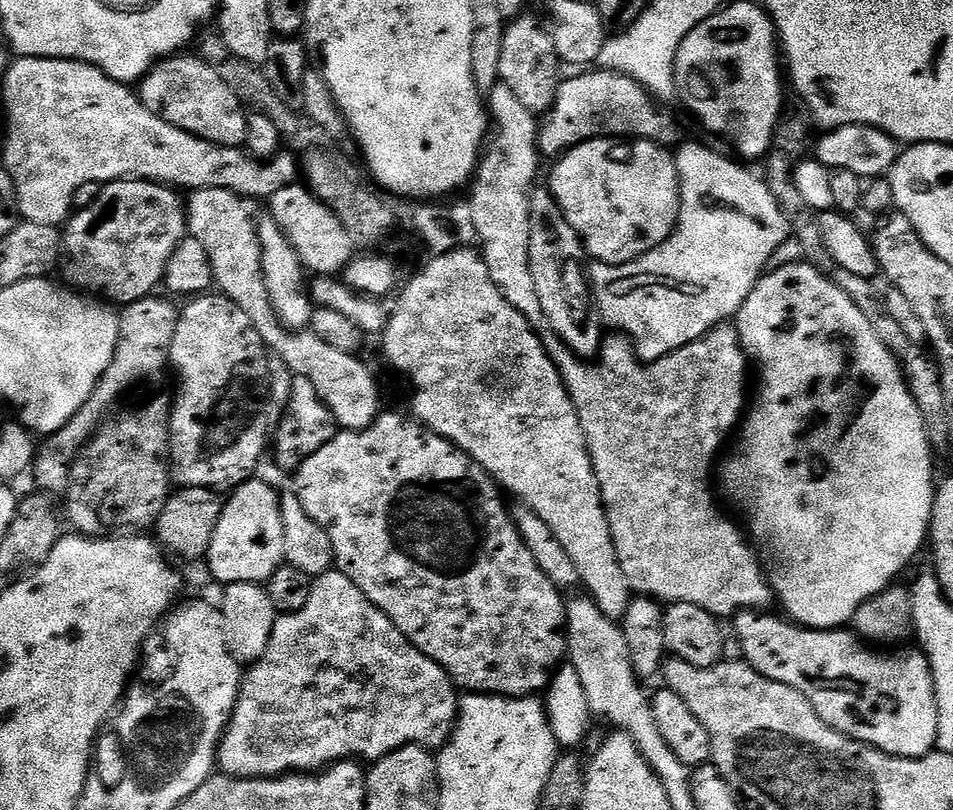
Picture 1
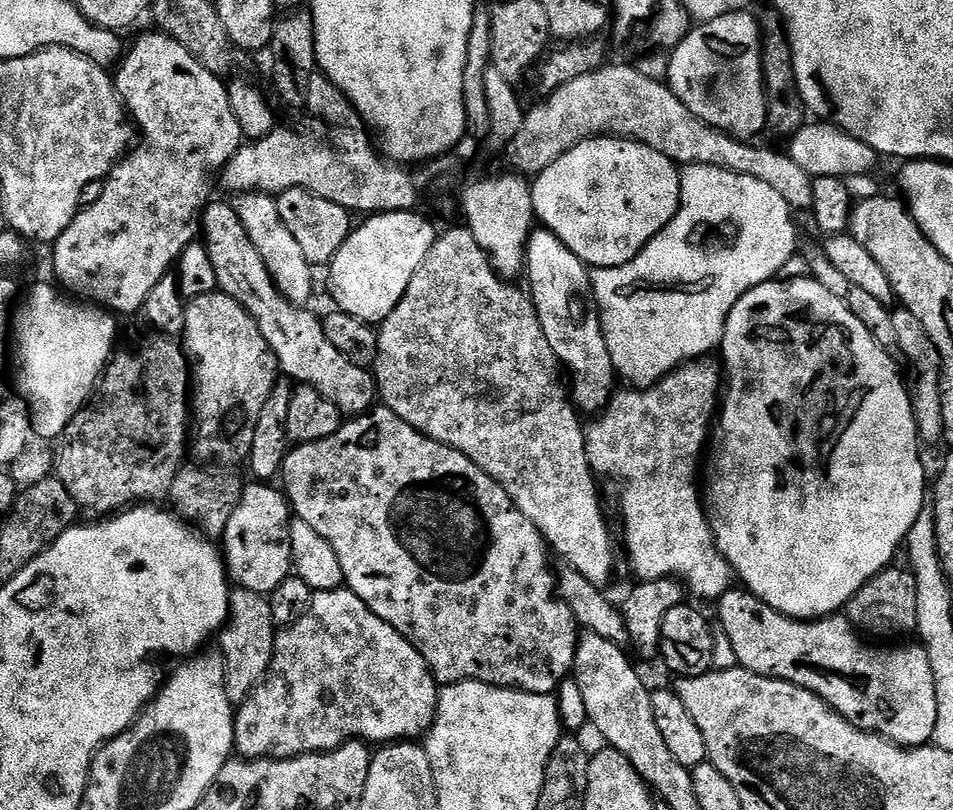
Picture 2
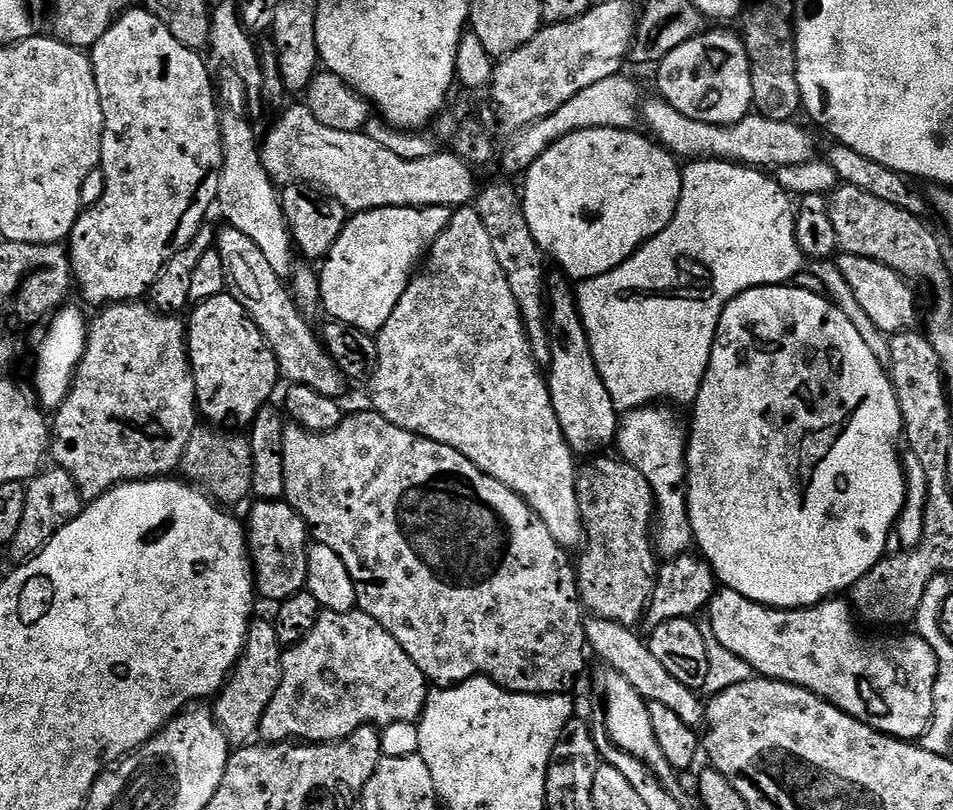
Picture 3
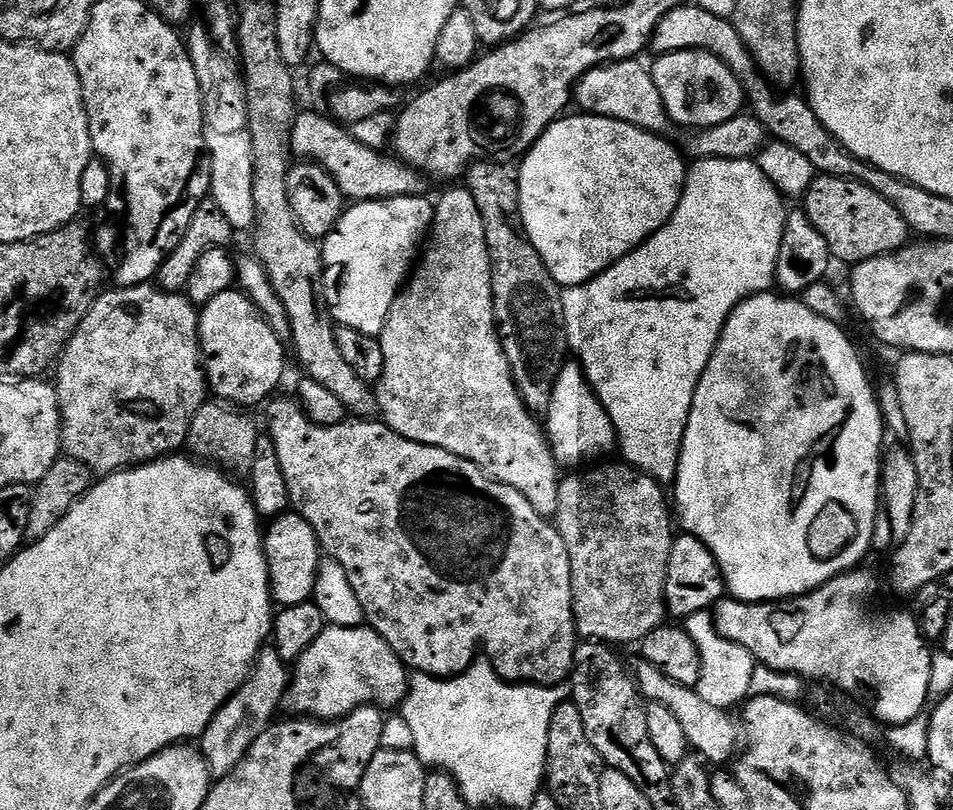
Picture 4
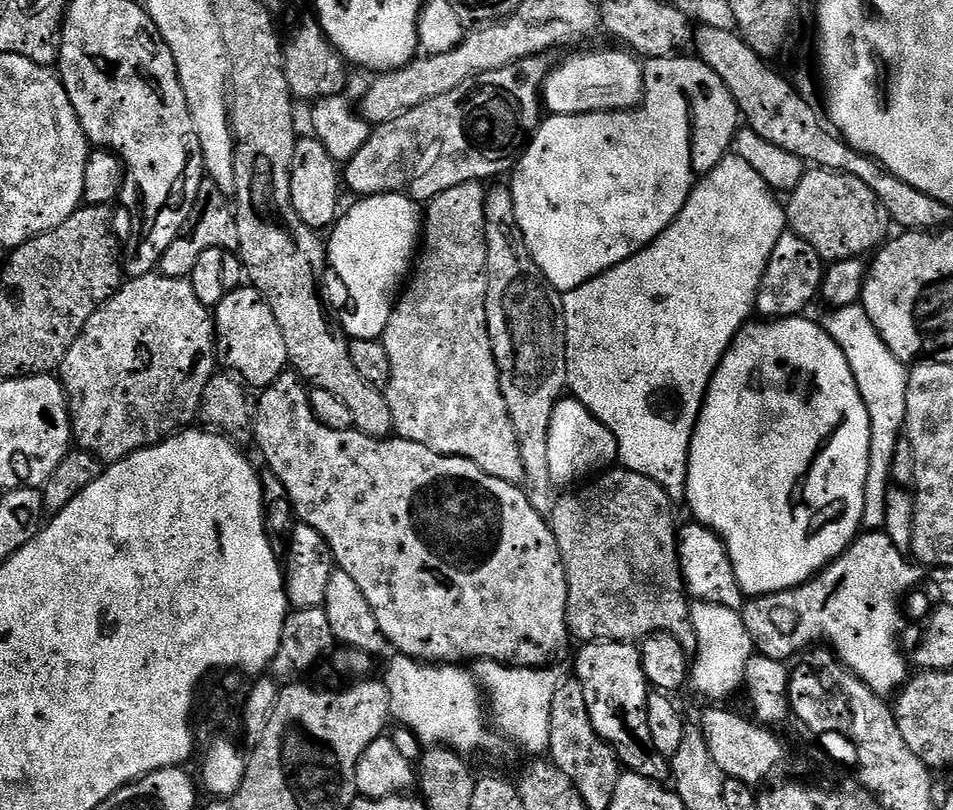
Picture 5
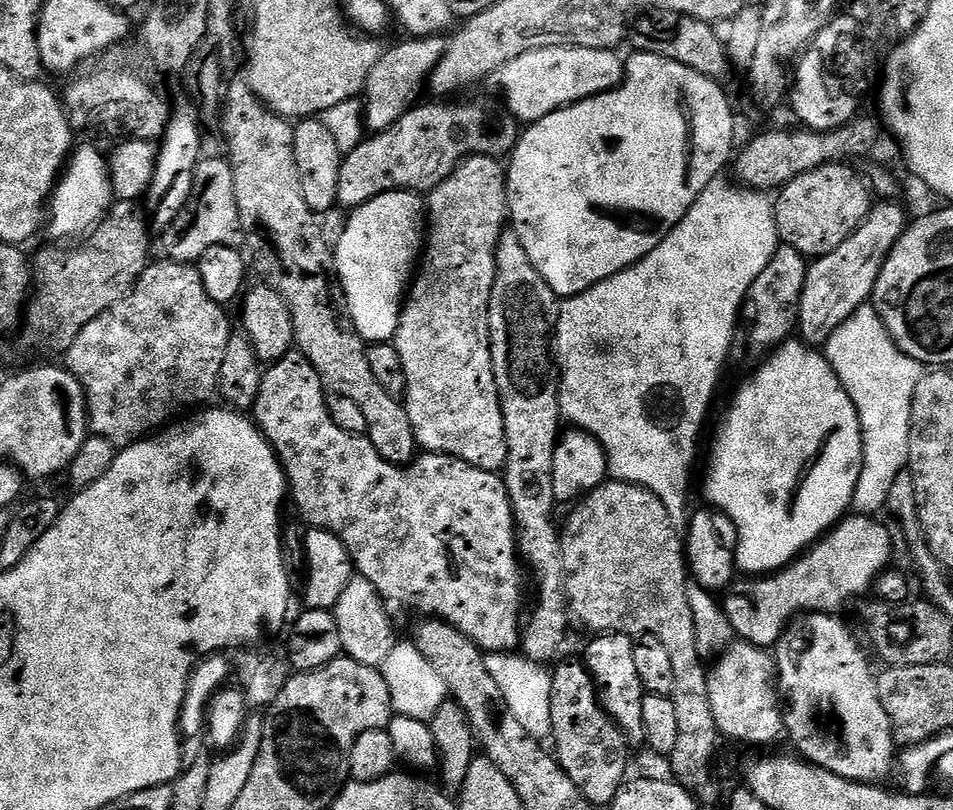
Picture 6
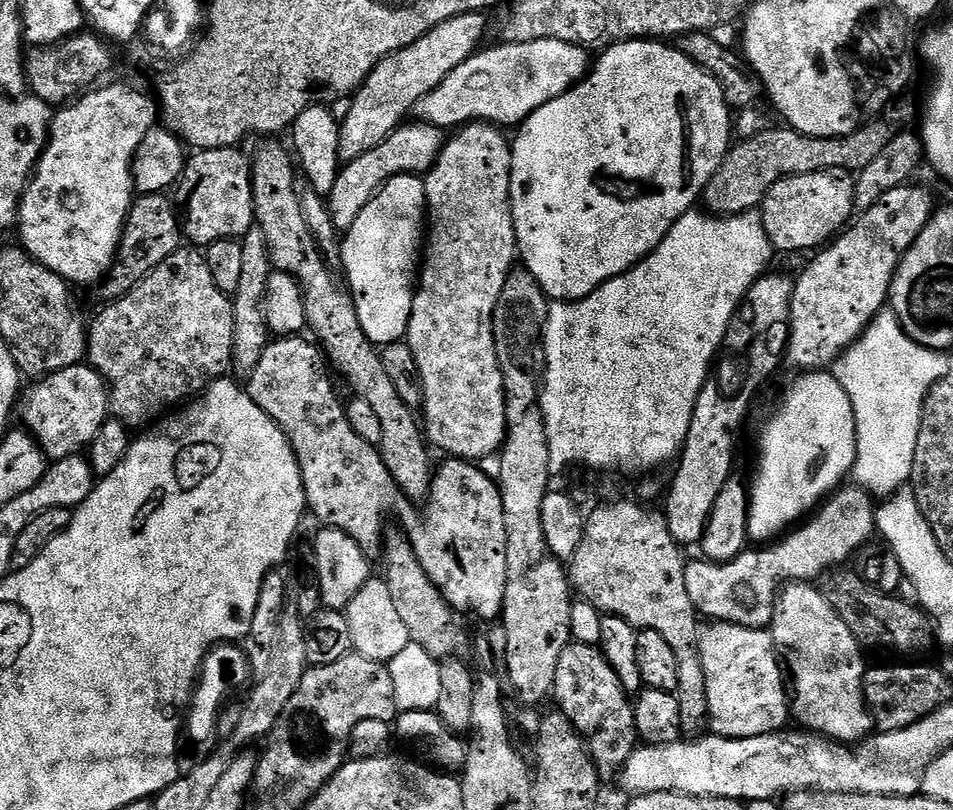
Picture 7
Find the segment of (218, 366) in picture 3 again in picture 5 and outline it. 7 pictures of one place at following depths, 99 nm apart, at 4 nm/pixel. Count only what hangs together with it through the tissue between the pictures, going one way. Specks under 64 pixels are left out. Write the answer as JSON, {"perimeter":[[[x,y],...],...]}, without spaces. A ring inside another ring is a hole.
{"perimeter":[[[242,286],[216,305],[216,354],[219,363],[227,371],[241,376],[245,384],[256,390],[269,388],[283,376],[289,367],[286,338],[282,338],[282,329],[278,327],[278,318],[266,302],[260,291],[251,286]]]}

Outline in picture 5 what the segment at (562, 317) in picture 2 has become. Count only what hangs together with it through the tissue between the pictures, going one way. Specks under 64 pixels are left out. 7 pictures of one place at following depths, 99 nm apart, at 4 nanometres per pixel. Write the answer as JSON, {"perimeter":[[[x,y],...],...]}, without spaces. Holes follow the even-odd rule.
{"perimeter":[[[561,398],[556,403],[554,414],[550,418],[549,457],[550,478],[557,489],[571,489],[573,486],[611,469],[617,463],[619,455],[618,442],[614,438],[614,434],[610,434],[610,430],[606,430],[606,426],[602,426],[602,422],[598,422],[598,418],[594,418],[594,414],[590,414],[590,410],[586,410],[586,406],[582,406],[582,402],[578,402],[574,398]]]}

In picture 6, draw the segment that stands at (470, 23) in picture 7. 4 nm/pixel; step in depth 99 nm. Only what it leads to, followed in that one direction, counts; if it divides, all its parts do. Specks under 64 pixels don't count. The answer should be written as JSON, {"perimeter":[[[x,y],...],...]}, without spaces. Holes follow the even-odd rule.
{"perimeter":[[[421,36],[404,38],[401,44],[385,51],[380,60],[370,70],[370,78],[364,84],[362,93],[363,125],[369,133],[385,132],[398,118],[402,118],[409,108],[417,103],[416,95],[425,91],[428,77],[434,66],[447,52],[447,41],[441,36]]]}

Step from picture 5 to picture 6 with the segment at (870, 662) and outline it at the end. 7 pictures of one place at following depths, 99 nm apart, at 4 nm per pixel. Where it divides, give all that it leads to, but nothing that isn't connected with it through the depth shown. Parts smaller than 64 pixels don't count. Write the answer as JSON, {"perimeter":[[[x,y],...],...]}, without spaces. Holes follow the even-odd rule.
{"perimeter":[[[845,515],[807,552],[797,556],[780,571],[759,578],[737,579],[722,600],[722,609],[735,635],[741,641],[768,650],[785,635],[786,626],[796,617],[810,612],[840,614],[851,600],[867,592],[869,595],[880,573],[893,563],[888,524],[879,524],[878,521],[871,516]]]}

